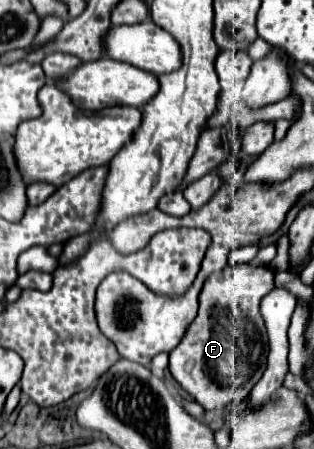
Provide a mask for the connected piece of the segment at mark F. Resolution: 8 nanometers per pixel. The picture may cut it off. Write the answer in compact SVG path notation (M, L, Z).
M228 265L220 273L212 273L200 293L200 309L184 339L176 349L170 351L170 373L172 377L204 407L204 409L226 409L232 403L242 403L252 387L262 377L266 369L266 327L258 313L260 299L274 289L274 271L270 267L252 267L244 265Z

